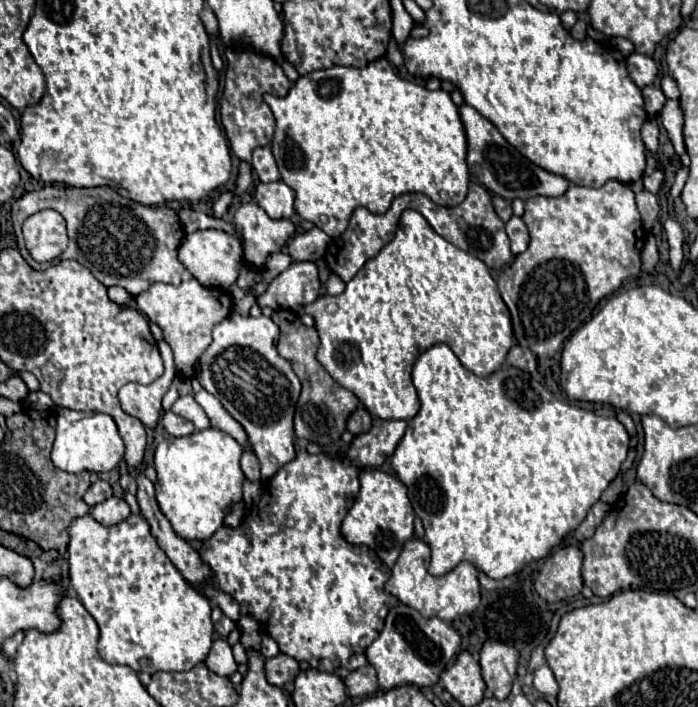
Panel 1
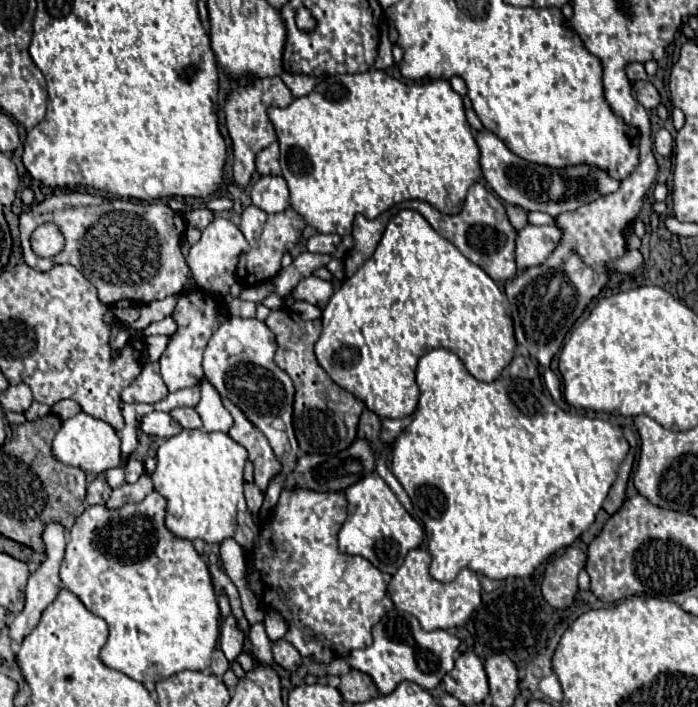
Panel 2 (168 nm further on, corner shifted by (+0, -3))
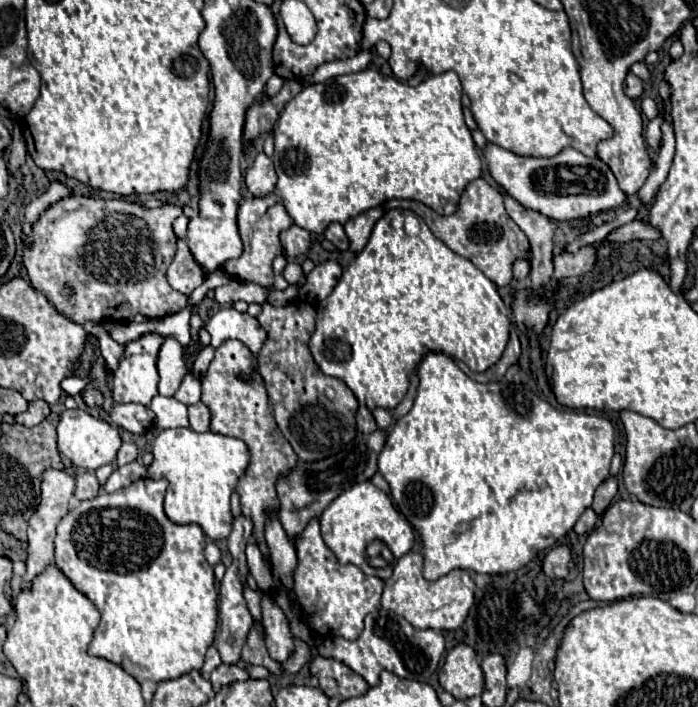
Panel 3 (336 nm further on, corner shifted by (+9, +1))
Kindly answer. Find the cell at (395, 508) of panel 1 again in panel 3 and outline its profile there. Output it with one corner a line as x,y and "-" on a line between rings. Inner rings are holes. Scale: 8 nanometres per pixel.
370,480
358,482
336,500
320,516
322,538
326,546
336,554
342,564
356,564
368,576
386,580
396,566
396,560
404,556
414,544
414,532
408,520
394,508
390,496
374,486

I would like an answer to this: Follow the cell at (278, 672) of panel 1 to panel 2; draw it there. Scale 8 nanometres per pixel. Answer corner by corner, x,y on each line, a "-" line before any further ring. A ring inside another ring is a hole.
277,640
273,644
273,658
279,666
287,668
287,670
297,670
297,666
303,664
303,656
297,652
297,648
293,648
293,644
289,644
287,640

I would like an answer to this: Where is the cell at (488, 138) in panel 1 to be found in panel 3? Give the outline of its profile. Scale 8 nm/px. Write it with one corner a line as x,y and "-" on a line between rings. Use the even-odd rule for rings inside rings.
486,144
482,150
486,162
488,162
488,170
490,176
498,182
498,186
510,194
512,198
516,198
520,204
524,204
524,208
536,210
556,222
562,220
578,220
578,218
588,218
594,216
598,212
606,212
610,208
618,208
626,202
626,194
618,188
618,182
612,174
612,170
600,160
600,158
588,158
582,152
574,150
574,148
566,148
564,152
552,156
552,158
526,158
526,156
518,156
514,152
508,152
496,144

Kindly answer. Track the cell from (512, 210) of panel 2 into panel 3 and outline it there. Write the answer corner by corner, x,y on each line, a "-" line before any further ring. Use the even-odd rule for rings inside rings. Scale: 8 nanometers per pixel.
504,196
506,212
508,216
520,226
520,230
528,236
532,244
532,272
530,272
530,286
536,292
542,292
548,288
550,278
554,274
552,264
552,234
554,234
554,222
546,216
540,216
540,212
526,210
524,206
516,204
512,196

